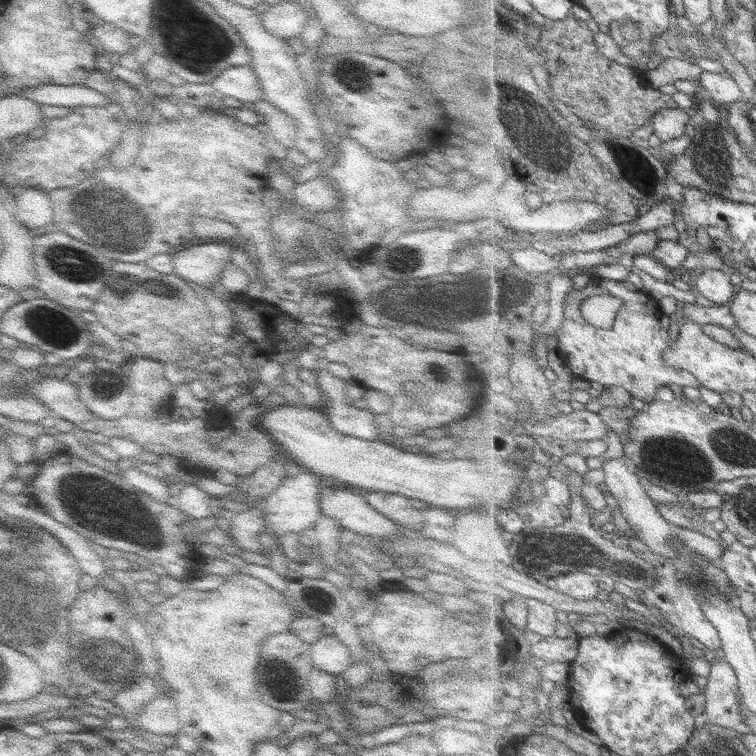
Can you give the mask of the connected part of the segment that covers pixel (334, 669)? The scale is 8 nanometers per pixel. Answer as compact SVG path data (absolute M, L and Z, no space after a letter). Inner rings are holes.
M324 633L311 644L311 657L314 667L339 677L352 666L352 653L348 645L331 633Z

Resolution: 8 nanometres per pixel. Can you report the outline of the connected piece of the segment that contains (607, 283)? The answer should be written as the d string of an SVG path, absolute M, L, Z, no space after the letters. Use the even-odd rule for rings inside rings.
M603 278L602 281L596 286L592 282L584 289L571 292L565 301L566 320L564 324L558 327L557 334L559 336L558 352L560 357L564 360L564 365L567 365L574 372L575 376L587 379L592 382L599 382L605 389L612 388L612 386L622 386L626 388L634 398L639 398L646 405L658 399L658 389L662 387L669 387L672 384L678 384L686 388L692 386L695 388L702 388L703 384L699 378L682 368L674 368L672 364L668 364L666 360L666 351L668 347L674 343L670 332L662 326L662 308L659 306L659 301L648 294L644 294L644 290L632 292L626 288L624 281L616 281ZM596 290L602 290L604 294L611 294L618 298L624 299L624 308L620 310L617 322L610 330L604 328L596 328L590 324L582 312L582 305L586 299L596 296Z

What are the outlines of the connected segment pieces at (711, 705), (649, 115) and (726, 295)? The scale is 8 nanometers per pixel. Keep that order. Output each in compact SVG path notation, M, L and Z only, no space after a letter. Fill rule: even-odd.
M725 658L717 660L708 678L705 690L707 724L732 728L743 736L753 733L740 710L740 680L732 664Z
M571 15L552 25L539 36L550 62L550 86L558 88L556 92L562 94L562 100L568 102L569 109L583 120L585 127L610 130L628 138L640 127L653 123L658 112L679 108L672 95L654 88L646 73L604 56L587 21Z
M707 270L696 278L697 289L716 305L728 305L737 295L738 279L722 270Z

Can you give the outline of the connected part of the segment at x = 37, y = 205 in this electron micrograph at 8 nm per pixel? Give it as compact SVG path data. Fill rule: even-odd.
M28 187L17 196L17 217L33 233L52 225L54 209L50 193Z

